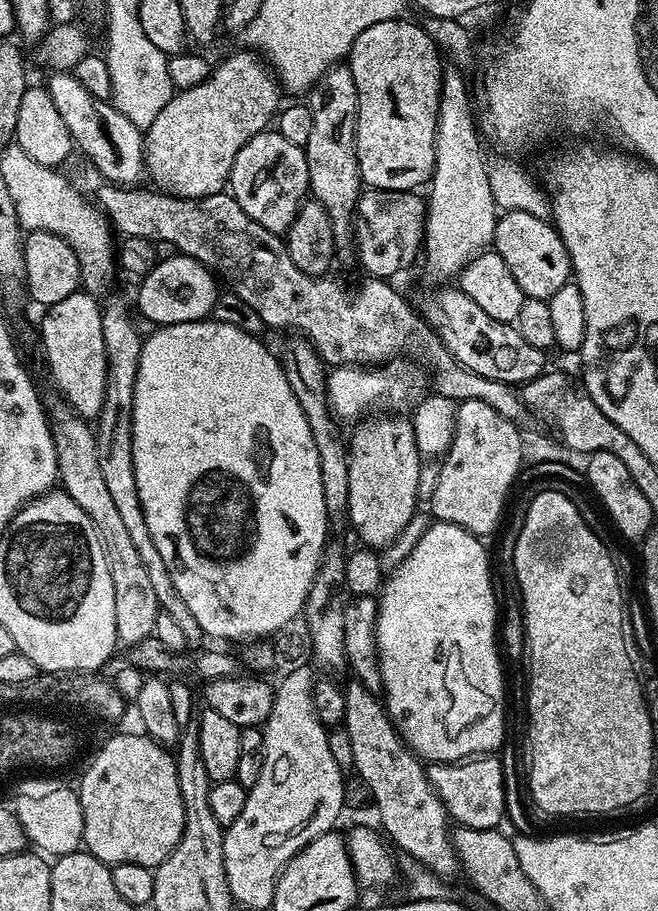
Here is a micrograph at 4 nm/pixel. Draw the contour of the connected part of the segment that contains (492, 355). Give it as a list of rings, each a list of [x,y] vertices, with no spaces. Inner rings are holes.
[[[444,286],[425,302],[422,318],[436,331],[436,337],[444,343],[446,350],[462,366],[482,374],[482,378],[494,378],[503,384],[523,386],[546,371],[545,349],[530,346],[522,334],[518,334],[515,323],[498,322],[456,286]]]

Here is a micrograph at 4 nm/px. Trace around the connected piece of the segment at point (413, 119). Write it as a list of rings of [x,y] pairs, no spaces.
[[[408,18],[383,20],[358,34],[354,38],[354,46],[346,57],[348,69],[354,74],[354,86],[358,94],[358,114],[356,115],[356,153],[360,163],[361,181],[369,188],[381,188],[391,192],[411,192],[419,189],[419,184],[427,185],[432,179],[432,171],[436,165],[436,123],[438,122],[438,106],[440,105],[440,73],[442,71],[441,49],[436,47],[419,23],[411,24]]]

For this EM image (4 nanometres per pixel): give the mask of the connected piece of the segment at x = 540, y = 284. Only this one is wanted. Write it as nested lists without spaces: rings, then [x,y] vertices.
[[[522,210],[504,212],[497,219],[492,242],[494,251],[510,266],[514,282],[518,282],[527,298],[548,300],[573,279],[572,263],[562,238],[556,233],[555,223],[534,218],[534,214],[522,214]]]

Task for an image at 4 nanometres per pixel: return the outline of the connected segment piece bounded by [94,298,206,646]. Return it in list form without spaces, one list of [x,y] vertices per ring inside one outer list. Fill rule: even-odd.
[[[112,298],[104,300],[100,309],[102,314],[102,342],[106,342],[106,366],[108,373],[106,374],[106,394],[102,402],[102,410],[100,415],[95,417],[94,431],[96,434],[96,449],[98,450],[98,470],[102,470],[102,478],[106,482],[106,487],[110,494],[110,499],[113,500],[115,508],[119,511],[122,517],[122,523],[126,525],[126,530],[130,534],[130,538],[134,541],[134,546],[138,549],[138,555],[141,556],[143,564],[152,583],[154,594],[158,597],[160,603],[160,611],[170,614],[170,618],[174,618],[174,623],[182,629],[182,634],[186,634],[186,642],[189,646],[195,644],[203,645],[206,637],[202,626],[198,626],[194,614],[190,614],[186,602],[178,594],[178,590],[174,586],[174,581],[170,578],[170,570],[166,567],[165,560],[162,559],[162,554],[158,551],[158,546],[154,546],[154,538],[150,538],[150,529],[146,526],[146,514],[142,514],[142,502],[138,502],[138,481],[134,479],[134,442],[132,441],[132,419],[134,418],[134,382],[138,378],[138,358],[142,354],[142,332],[136,329],[136,324],[132,321],[132,316],[128,313],[128,308],[122,301]]]

